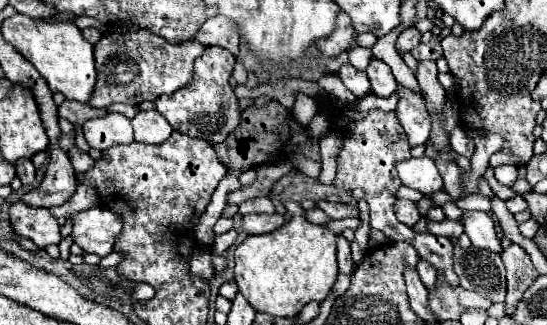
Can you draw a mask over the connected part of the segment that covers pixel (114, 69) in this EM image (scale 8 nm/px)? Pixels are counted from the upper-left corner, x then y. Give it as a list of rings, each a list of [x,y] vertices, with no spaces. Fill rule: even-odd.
[[[149,30],[139,32],[107,32],[95,44],[95,68],[97,82],[89,104],[93,108],[105,108],[113,102],[137,106],[143,100],[155,100],[161,94],[173,94],[181,86],[187,86],[193,78],[193,62],[201,56],[205,46],[201,42],[169,44],[165,38],[151,34]]]

